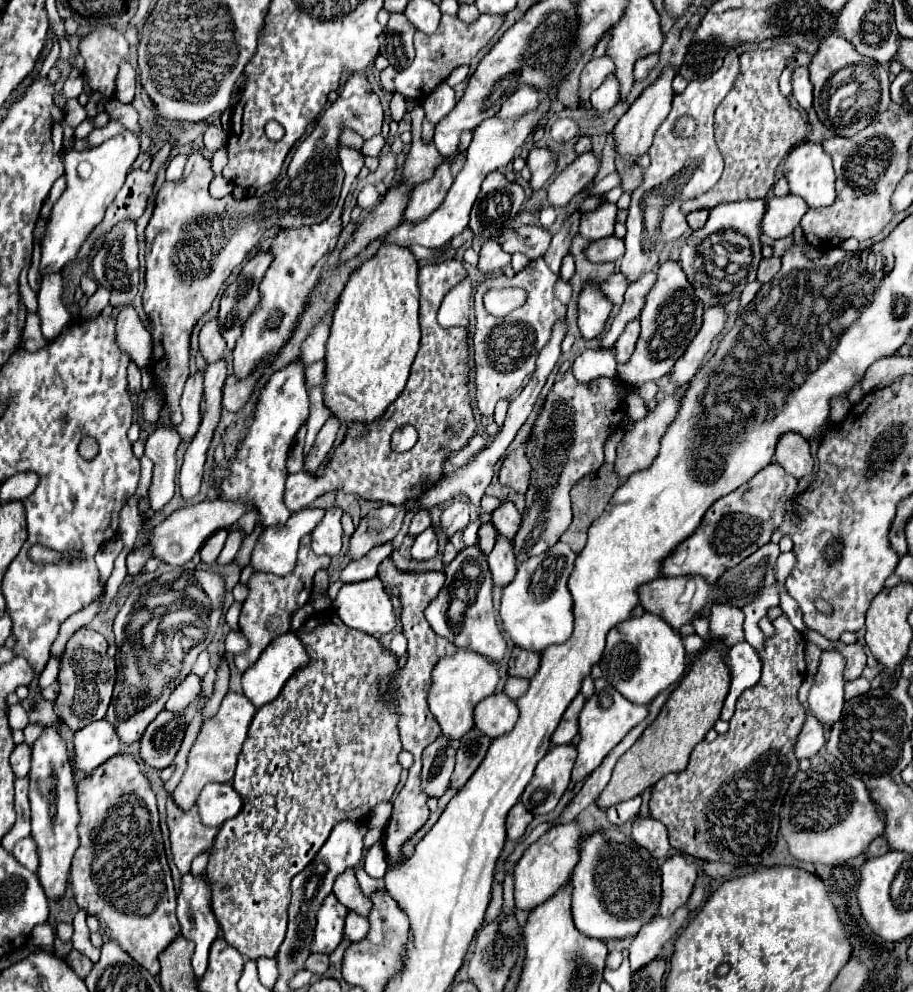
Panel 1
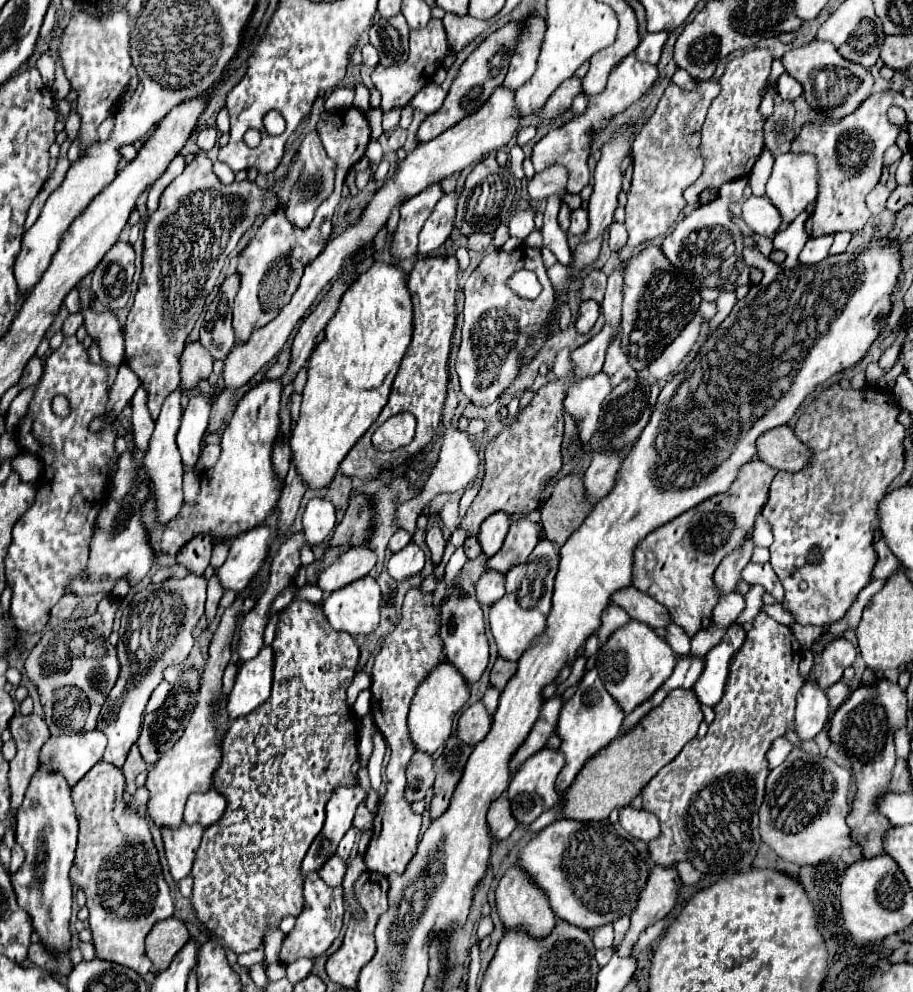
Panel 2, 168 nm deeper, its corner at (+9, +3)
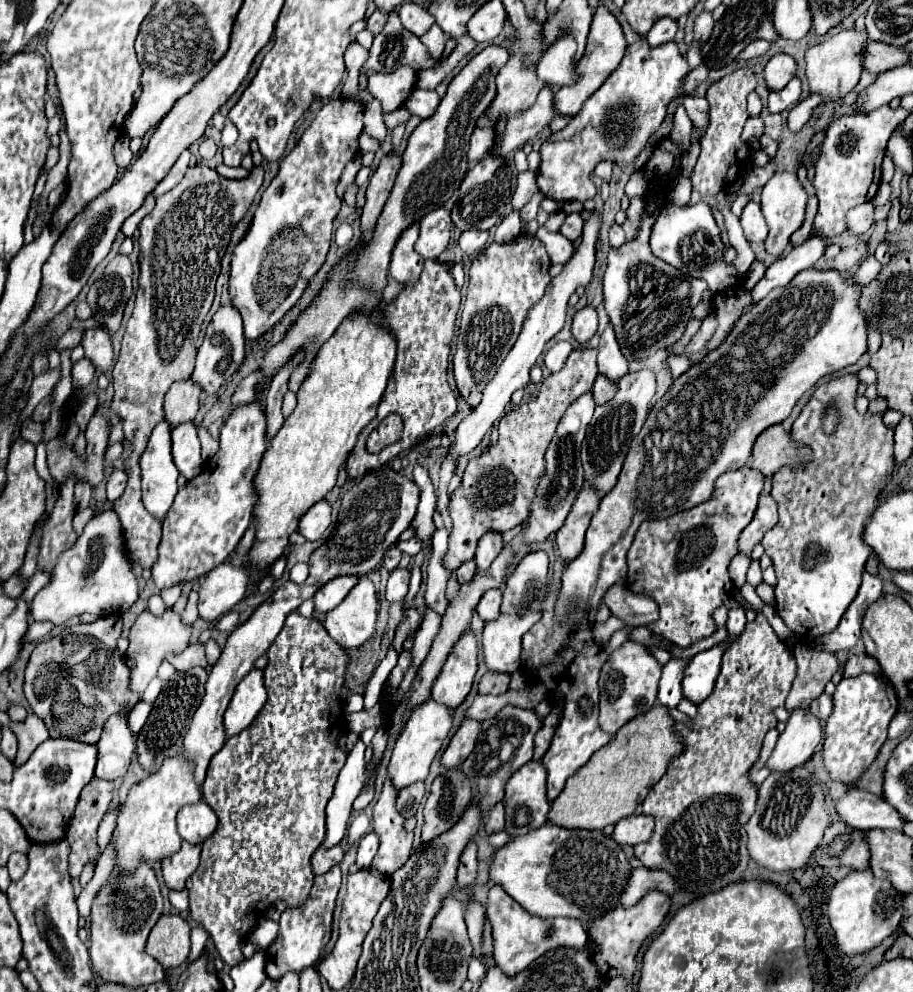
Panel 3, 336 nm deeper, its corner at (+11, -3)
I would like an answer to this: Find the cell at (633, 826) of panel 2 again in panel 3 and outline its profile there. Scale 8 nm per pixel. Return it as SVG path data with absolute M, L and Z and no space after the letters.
M635 814L629 818L623 818L615 824L615 842L625 846L625 844L639 844L639 842L647 842L653 834L653 826L655 820L653 816L645 816L645 814Z

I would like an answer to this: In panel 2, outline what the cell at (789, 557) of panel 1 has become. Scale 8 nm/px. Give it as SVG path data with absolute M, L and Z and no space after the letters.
M749 562L749 566L745 566L745 570L741 572L741 578L747 580L749 584L761 584L777 602L781 602L783 586L781 586L781 582L769 562L765 562L765 564Z

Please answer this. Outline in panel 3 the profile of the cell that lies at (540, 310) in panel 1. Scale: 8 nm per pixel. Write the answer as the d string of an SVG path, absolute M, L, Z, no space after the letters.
M519 236L509 244L491 244L471 264L461 326L457 334L457 352L453 372L459 394L475 408L483 396L483 388L499 370L503 356L515 344L527 310L545 294L549 276L549 256L535 236Z

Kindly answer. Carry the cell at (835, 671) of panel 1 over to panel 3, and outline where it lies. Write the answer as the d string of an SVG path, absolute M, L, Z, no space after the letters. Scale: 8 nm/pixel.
M805 708L793 710L785 732L779 736L777 746L767 760L771 770L791 770L807 762L821 740L821 724Z

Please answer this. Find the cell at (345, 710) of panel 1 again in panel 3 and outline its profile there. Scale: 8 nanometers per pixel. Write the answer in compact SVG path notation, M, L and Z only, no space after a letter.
M297 610L291 612L283 624L283 630L279 632L279 636L275 638L275 642L271 644L271 648L267 650L267 658L269 664L263 670L263 680L265 680L265 690L267 690L267 702L263 706L263 710L259 712L259 716L253 720L253 724L249 728L245 728L241 734L231 736L225 746L211 758L209 770L207 770L207 778L201 786L203 798L205 802L215 810L215 814L219 816L219 824L217 830L201 844L201 862L199 868L195 870L195 874L187 880L187 890L189 890L189 912L191 918L195 922L199 922L209 936L215 942L215 948L219 950L219 956L225 964L235 966L239 964L245 956L241 952L241 944L247 940L251 926L267 912L271 910L277 902L285 902L287 908L299 908L299 904L303 904L303 900L307 900L311 884L313 884L313 872L311 872L311 852L315 852L315 848L321 846L323 838L325 838L325 804L329 802L331 794L333 794L333 786L337 782L337 774L341 772L345 760L347 760L347 752L339 746L339 738L343 734L349 734L347 728L347 720L343 716L343 686L345 686L345 672L349 666L349 656L347 652L335 642L331 640L331 636L325 632L323 624L315 618L305 618L301 616Z

